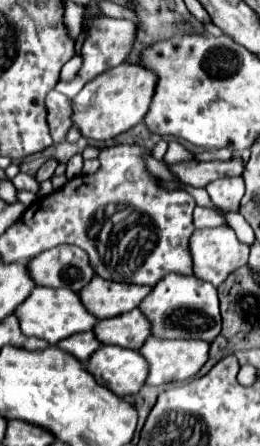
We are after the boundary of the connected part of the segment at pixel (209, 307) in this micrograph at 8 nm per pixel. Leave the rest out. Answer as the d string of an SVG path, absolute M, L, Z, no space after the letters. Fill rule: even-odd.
M171 273L161 279L143 299L139 311L149 319L151 335L159 339L201 339L211 343L221 331L217 289L211 283L199 281L191 275Z

